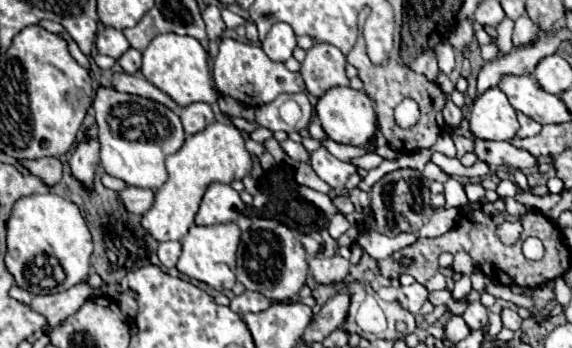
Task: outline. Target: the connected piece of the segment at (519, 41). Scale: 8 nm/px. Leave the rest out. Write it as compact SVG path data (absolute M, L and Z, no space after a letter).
M520 16L514 22L514 36L512 36L514 46L528 44L528 42L532 42L536 38L538 38L538 28L532 24L532 20L528 16Z

